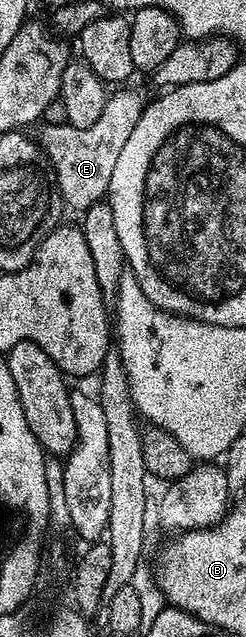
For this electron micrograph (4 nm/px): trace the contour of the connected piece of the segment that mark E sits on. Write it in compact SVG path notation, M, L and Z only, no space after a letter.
M120 88L118 92L113 91L106 102L106 108L103 110L102 115L98 122L88 127L74 127L72 124L67 122L59 122L60 124L48 124L46 125L40 132L40 136L38 135L38 142L41 148L41 151L48 157L49 163L54 175L54 182L60 197L60 194L63 200L72 208L78 210L78 212L85 212L87 209L92 207L92 205L96 203L101 203L105 196L109 193L108 188L110 182L113 180L113 174L115 169L115 163L118 162L118 157L122 154L122 149L126 146L126 141L130 138L130 133L134 130L134 126L138 124L139 118L141 118L141 114L144 112L146 107L146 100L143 100L141 94L136 90L122 90L126 88Z

